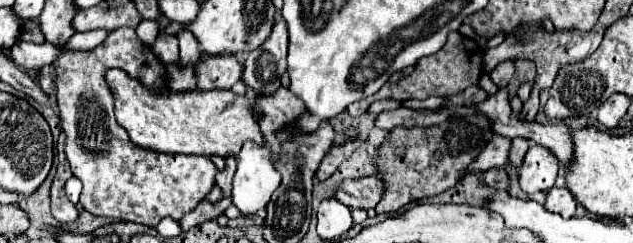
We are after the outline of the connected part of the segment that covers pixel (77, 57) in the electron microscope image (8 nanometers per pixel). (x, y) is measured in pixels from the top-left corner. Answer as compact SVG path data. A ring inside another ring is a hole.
M122 27L109 33L105 41L90 51L66 51L58 57L58 107L60 107L60 121L62 129L66 131L66 159L72 167L72 173L82 179L84 189L80 195L80 203L92 215L104 215L116 221L134 221L148 227L156 227L160 219L172 217L180 221L186 213L190 213L216 185L218 167L212 163L210 157L204 155L168 155L150 149L142 149L130 141L126 129L118 125L114 117L112 93L108 83L104 81L104 71L110 67L120 67L130 75L138 77L146 87L162 87L166 85L166 75L160 59L154 55L150 47L146 47L136 31L129 27Z

